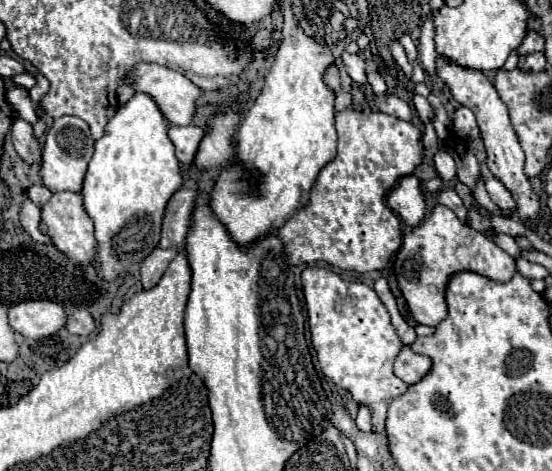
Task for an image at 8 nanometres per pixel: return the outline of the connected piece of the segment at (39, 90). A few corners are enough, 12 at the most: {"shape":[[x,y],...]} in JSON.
{"shape":[[35,75],[35,87],[29,89],[35,111],[41,117],[41,97],[49,91],[49,81],[43,75]]}

